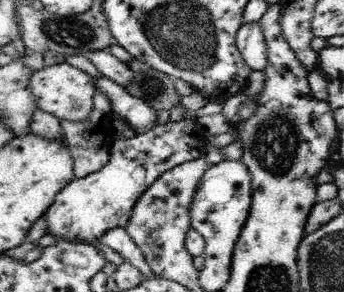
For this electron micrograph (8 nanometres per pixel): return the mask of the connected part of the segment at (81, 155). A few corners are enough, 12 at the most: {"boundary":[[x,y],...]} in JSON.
{"boundary":[[97,91],[87,120],[61,121],[74,178],[100,171],[116,140],[110,100]]}

